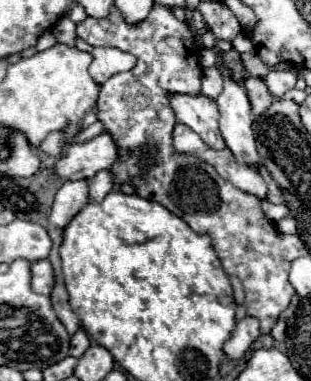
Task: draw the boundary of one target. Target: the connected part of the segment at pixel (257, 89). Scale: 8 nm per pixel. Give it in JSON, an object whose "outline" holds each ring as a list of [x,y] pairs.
{"outline":[[[244,77],[244,89],[246,89],[246,95],[248,95],[248,101],[250,101],[250,107],[252,107],[252,113],[254,115],[260,115],[264,113],[270,105],[272,105],[272,95],[268,93],[268,87],[266,83],[260,79],[260,77]]]}

